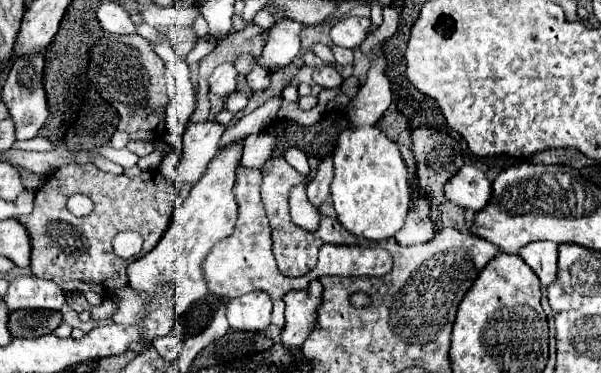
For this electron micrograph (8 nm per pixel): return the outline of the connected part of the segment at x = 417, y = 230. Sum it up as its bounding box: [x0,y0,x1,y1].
[395,146,437,246]

